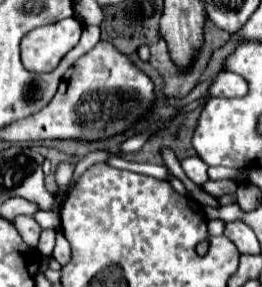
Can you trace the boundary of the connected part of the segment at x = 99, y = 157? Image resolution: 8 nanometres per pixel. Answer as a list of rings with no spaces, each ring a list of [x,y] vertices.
[[[94,151],[88,153],[85,157],[83,157],[83,159],[80,160],[78,164],[75,166],[75,170],[73,173],[73,180],[67,192],[71,192],[71,190],[73,190],[77,180],[79,179],[79,176],[81,176],[81,174],[83,174],[83,172],[85,172],[86,169],[88,169],[93,164],[106,162],[107,159],[111,156],[116,156],[116,155],[105,151]]]

